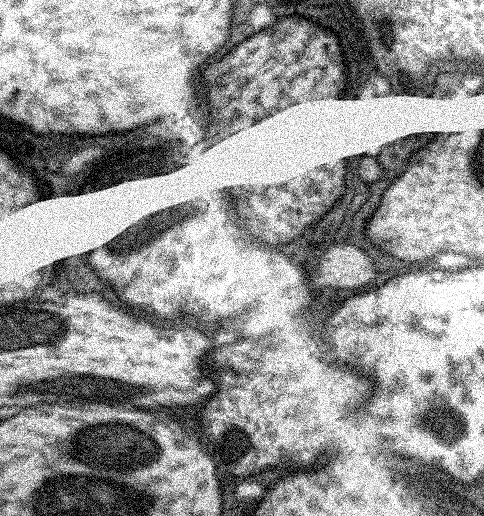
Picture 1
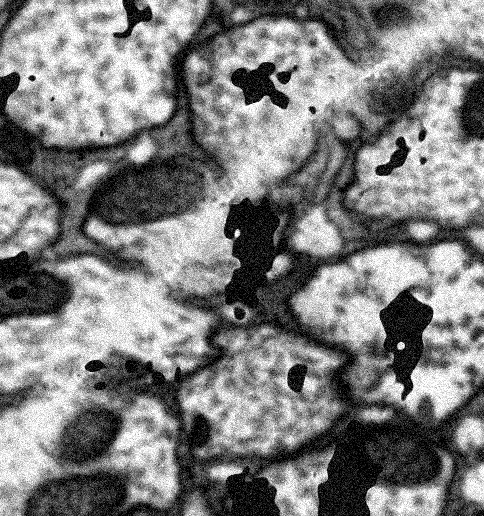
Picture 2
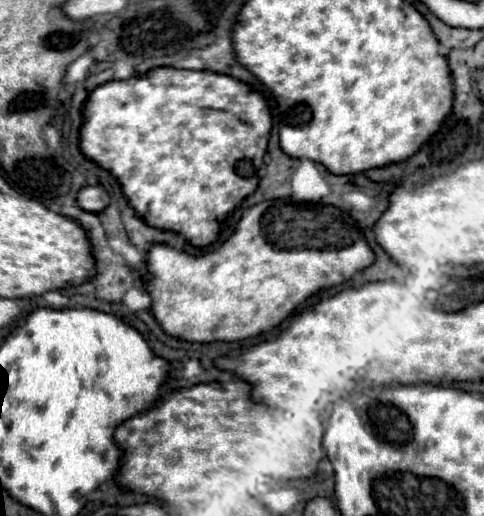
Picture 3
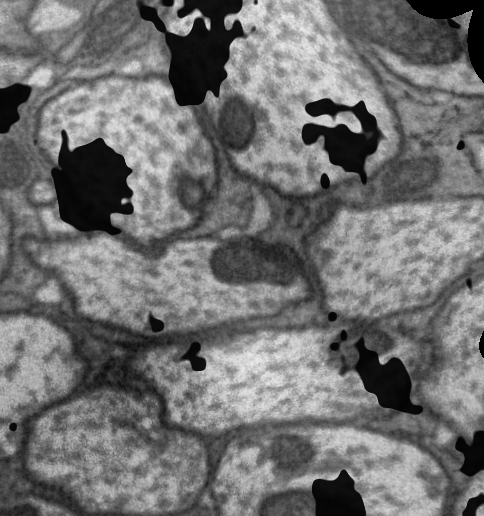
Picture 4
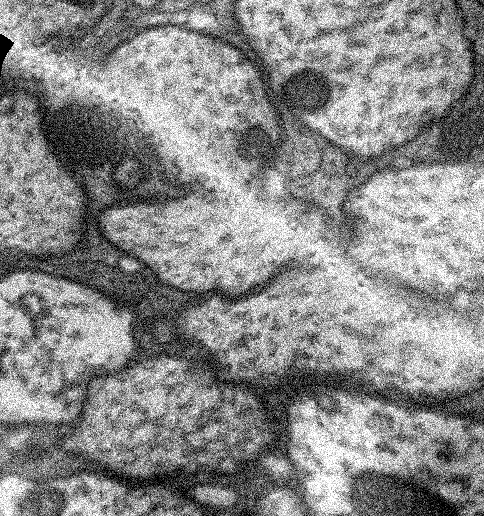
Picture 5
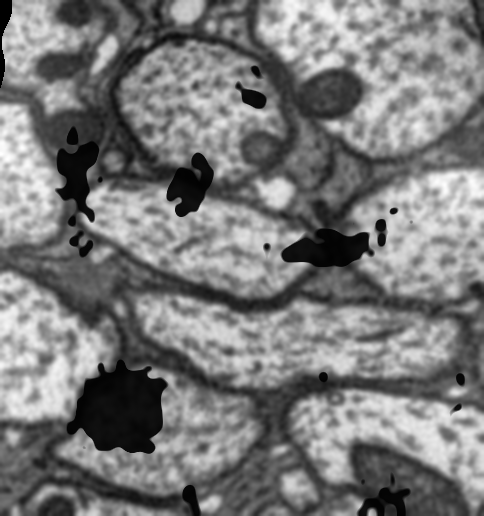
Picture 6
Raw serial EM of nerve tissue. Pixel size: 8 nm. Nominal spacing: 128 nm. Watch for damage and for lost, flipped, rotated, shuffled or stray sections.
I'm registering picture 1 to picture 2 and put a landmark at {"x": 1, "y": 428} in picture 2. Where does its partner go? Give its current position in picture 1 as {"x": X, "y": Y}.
{"x": 10, "y": 427}

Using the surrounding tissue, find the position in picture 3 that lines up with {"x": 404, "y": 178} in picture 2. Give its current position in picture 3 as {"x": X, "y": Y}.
{"x": 64, "y": 250}

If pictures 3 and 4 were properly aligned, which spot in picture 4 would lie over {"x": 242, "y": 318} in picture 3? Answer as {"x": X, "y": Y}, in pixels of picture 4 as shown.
{"x": 182, "y": 324}

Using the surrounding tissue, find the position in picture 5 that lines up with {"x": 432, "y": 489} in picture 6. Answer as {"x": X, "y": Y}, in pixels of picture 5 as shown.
{"x": 418, "y": 506}

